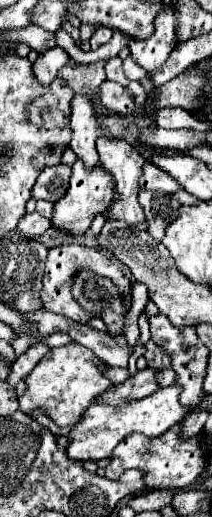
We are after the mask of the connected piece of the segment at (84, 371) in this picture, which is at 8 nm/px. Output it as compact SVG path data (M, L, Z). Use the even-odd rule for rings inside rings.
M76 341L58 349L50 349L50 353L46 353L44 359L26 377L26 393L18 397L20 411L30 413L32 409L40 407L50 419L58 423L58 427L74 427L76 423L80 423L86 407L96 403L98 395L110 391L110 387L114 385L106 377L106 371L108 365L102 363L102 359L96 359L90 349L82 347Z

